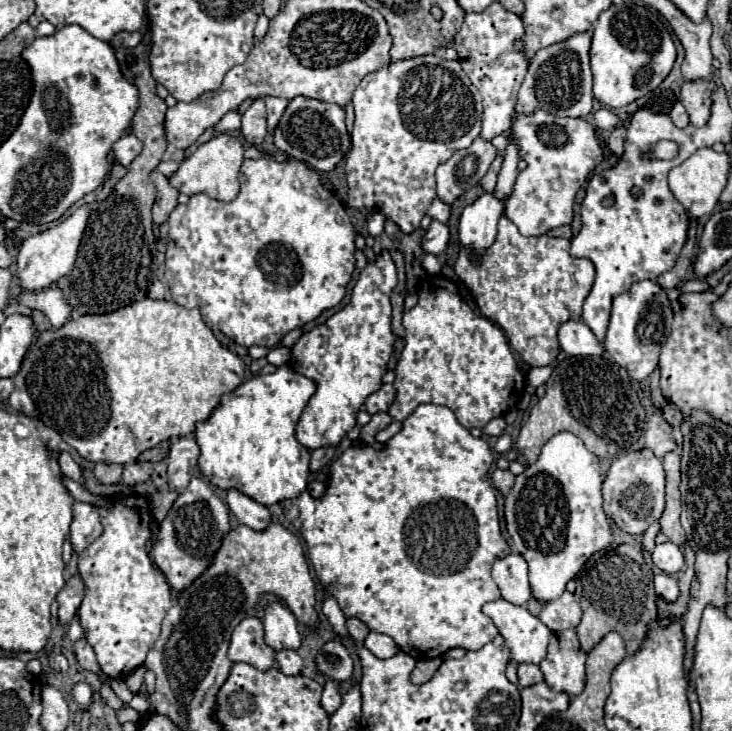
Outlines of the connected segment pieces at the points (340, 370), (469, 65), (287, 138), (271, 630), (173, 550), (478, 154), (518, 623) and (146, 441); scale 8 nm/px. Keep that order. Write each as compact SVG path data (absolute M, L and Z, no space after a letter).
M383 250L381 256L377 256L375 264L367 264L367 268L361 272L355 288L353 288L353 296L351 302L335 312L325 324L315 326L311 332L305 332L297 344L291 348L291 360L289 366L293 370L297 370L297 374L307 376L309 380L315 382L317 390L311 396L307 408L303 410L297 426L295 426L295 438L307 448L307 450L317 450L321 446L337 446L345 434L355 426L355 418L359 408L363 406L365 398L369 394L373 394L375 390L381 388L381 376L387 370L387 360L391 356L393 350L393 342L395 336L391 332L391 304L389 304L389 296L391 290L397 284L397 270L395 264L391 260L389 250Z
M493 2L485 12L481 14L467 14L465 22L459 30L459 34L453 40L453 48L459 54L459 62L463 66L463 72L469 76L469 80L479 88L481 96L483 96L483 130L481 130L481 138L491 140L497 134L509 134L511 124L513 124L513 116L515 116L515 102L517 102L517 92L519 86L527 74L527 66L529 62L525 60L525 52L515 48L515 42L521 40L525 36L525 26L521 22L519 16L515 16L513 12L505 10L499 2Z
M297 96L289 100L281 122L273 132L273 144L287 156L301 160L315 168L317 172L331 172L335 164L349 152L351 138L345 128L345 110L337 104L327 104L321 100Z
M273 602L265 606L263 626L265 626L265 642L271 648L297 650L301 646L297 618L289 610L289 606L285 606L283 602Z
M191 478L191 484L179 494L169 514L161 522L159 536L151 550L151 558L165 574L171 588L183 590L185 586L189 586L189 582L197 580L211 566L213 554L217 554L229 530L231 524L227 506L213 494L213 490L201 478Z
M477 138L469 148L457 150L435 172L437 198L451 206L463 192L479 184L495 156L495 146L481 138Z
M495 600L483 606L483 612L495 622L499 634L511 650L511 660L517 664L539 664L547 654L551 630L523 606L507 600Z
M145 298L141 302L133 302L125 308L115 310L113 314L103 314L103 316L79 316L77 320L67 320L67 324L59 330L47 330L37 334L35 342L31 344L19 374L13 378L15 380L15 392L9 396L9 402L15 410L39 418L43 424L57 428L57 432L63 436L63 440L75 448L83 458L91 460L91 462L115 462L115 464L125 464L125 462L133 462L143 450L149 450L153 446L157 446L163 440L169 440L171 436L187 436L195 432L195 424L201 420L205 422L209 418L209 414L219 406L221 396L229 394L233 390L237 390L237 386L241 386L245 382L247 376L247 368L245 362L229 352L227 348L221 346L221 342L215 338L215 334L211 332L211 328L205 326L205 322L201 320L201 312L197 308L189 310L183 308L175 302L169 300L151 300Z

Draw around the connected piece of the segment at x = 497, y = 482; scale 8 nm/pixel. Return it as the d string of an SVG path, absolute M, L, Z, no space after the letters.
M495 470L493 476L491 476L491 480L493 480L493 486L505 496L511 490L511 486L513 486L515 476L509 470Z

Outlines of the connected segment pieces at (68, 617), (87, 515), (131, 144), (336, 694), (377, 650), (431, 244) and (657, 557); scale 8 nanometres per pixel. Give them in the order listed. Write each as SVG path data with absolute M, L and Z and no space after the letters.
M73 576L65 582L63 590L57 594L57 602L59 602L59 612L57 612L57 618L59 618L59 624L67 624L75 618L75 612L83 600L83 592L85 586L81 582L79 576Z
M75 501L73 504L73 522L71 522L71 532L69 540L73 544L75 552L85 550L95 538L101 536L103 526L99 522L99 514L91 504Z
M127 134L117 140L115 144L115 162L129 166L131 160L141 152L141 142L137 140L135 134Z
M327 680L325 686L323 686L323 708L327 714L335 714L337 708L341 706L341 692L339 692L339 682L333 682L333 680Z
M369 632L365 638L365 648L371 650L377 658L391 658L399 652L397 644L387 636L387 634L379 634L379 632Z
M433 220L429 230L425 232L425 238L423 238L423 252L433 254L433 256L441 256L447 248L447 240L449 240L447 224Z
M671 542L657 544L651 558L653 558L653 564L667 574L675 574L683 568L683 552L679 546L675 546Z

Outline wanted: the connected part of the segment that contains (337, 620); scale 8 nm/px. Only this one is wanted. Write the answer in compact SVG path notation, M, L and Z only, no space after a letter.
M327 596L323 598L323 614L327 616L327 620L331 622L333 630L339 634L339 636L347 636L347 626L345 626L345 614L341 612L337 600L333 596Z

